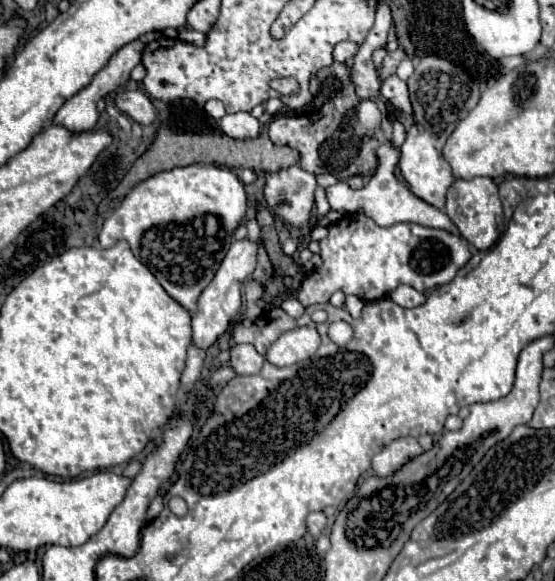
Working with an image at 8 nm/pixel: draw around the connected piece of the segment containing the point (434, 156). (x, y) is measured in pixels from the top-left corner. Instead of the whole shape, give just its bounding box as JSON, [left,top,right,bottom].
[399,55,479,209]

